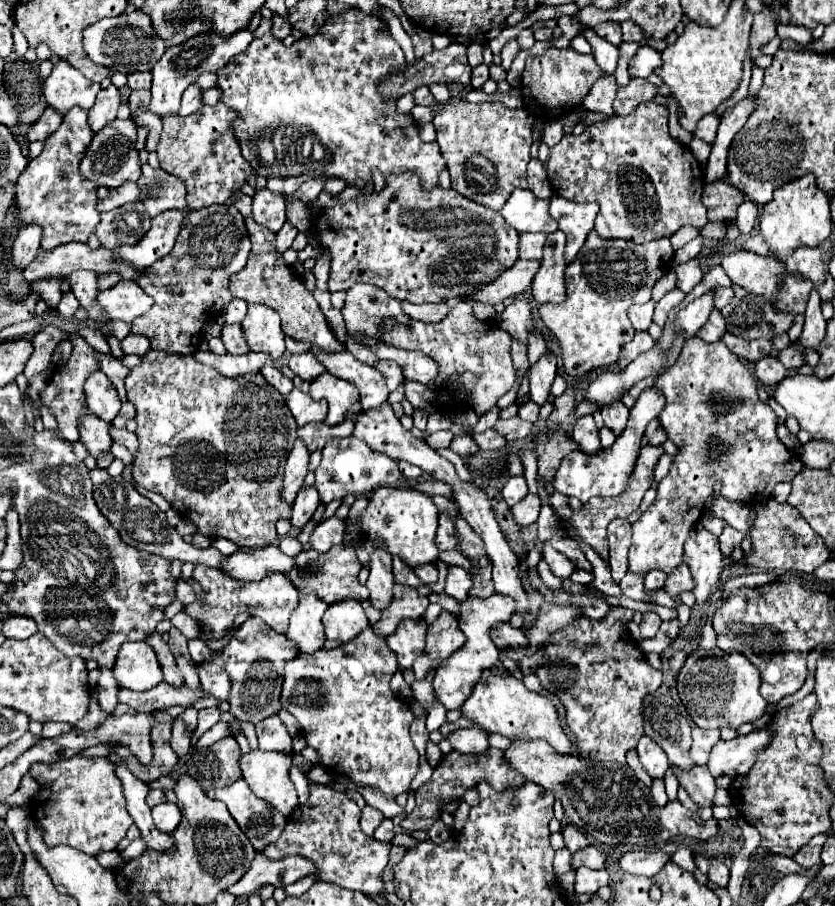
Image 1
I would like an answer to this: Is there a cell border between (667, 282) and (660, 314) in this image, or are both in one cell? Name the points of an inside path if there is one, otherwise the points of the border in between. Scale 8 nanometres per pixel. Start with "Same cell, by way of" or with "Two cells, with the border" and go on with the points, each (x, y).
Two cells, with the border (654, 304), (658, 303), (668, 292), (671, 292), (672, 290), (674, 290), (674, 288), (677, 287)

